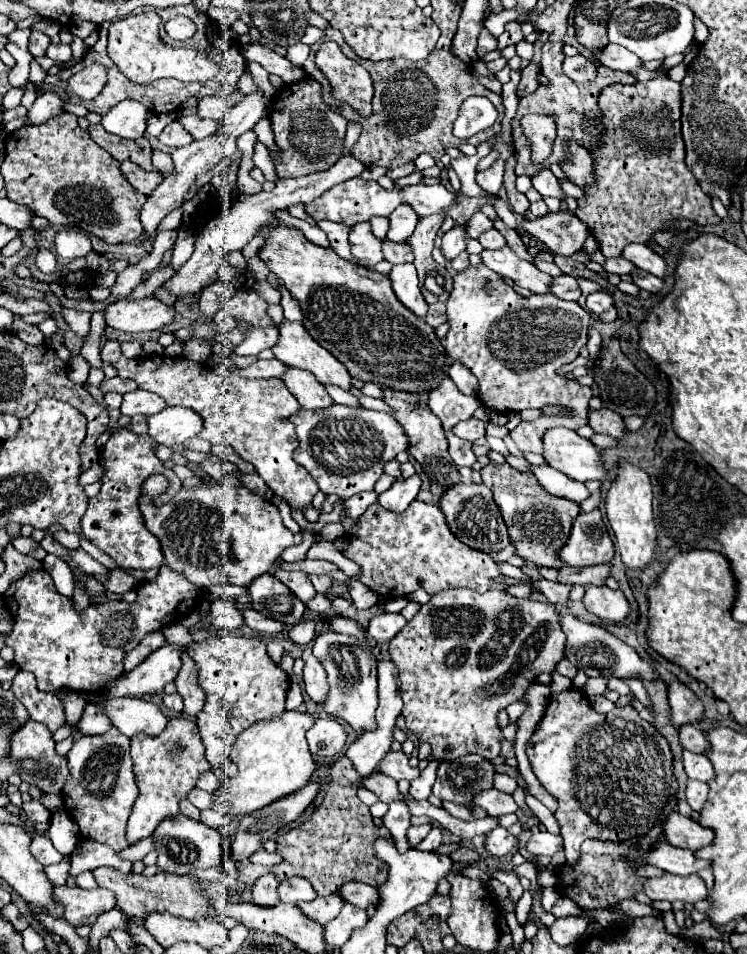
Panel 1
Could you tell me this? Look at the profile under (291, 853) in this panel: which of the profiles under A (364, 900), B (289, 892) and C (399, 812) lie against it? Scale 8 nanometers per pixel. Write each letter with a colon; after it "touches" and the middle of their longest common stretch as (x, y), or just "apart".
A: touches (357, 881)
B: touches (304, 878)
C: touches (388, 832)

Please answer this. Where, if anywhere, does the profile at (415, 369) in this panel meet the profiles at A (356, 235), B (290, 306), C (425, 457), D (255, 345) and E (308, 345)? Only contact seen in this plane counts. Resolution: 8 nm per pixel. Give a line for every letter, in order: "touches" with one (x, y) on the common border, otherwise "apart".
A: touches (364, 265)
B: touches (295, 299)
C: touches (403, 389)
D: apart
E: touches (326, 349)

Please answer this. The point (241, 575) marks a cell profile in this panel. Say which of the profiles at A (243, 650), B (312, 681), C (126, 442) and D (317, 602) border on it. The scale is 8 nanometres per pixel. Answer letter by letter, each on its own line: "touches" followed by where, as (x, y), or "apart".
A: apart
B: apart
C: touches (155, 537)
D: apart

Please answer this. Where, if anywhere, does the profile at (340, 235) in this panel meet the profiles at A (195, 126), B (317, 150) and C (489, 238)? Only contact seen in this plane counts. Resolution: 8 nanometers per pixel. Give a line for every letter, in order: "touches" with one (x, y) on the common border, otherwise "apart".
A: apart
B: apart
C: apart

